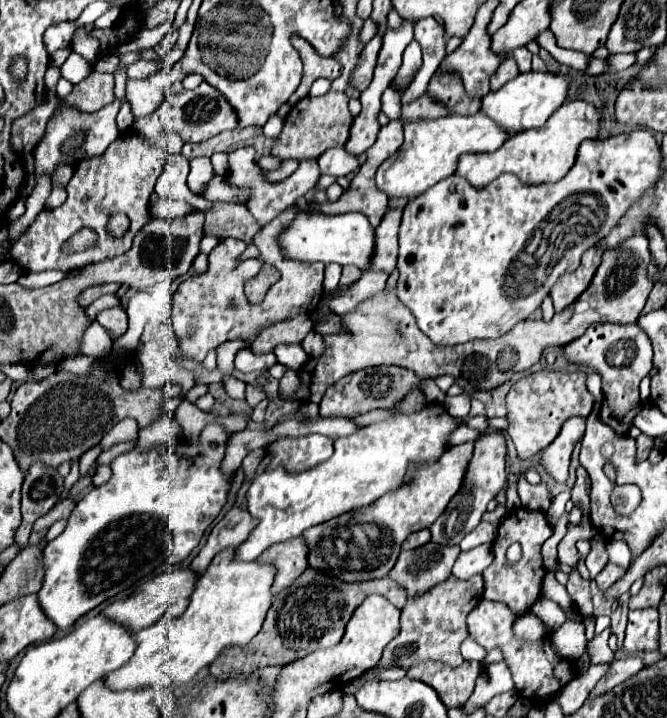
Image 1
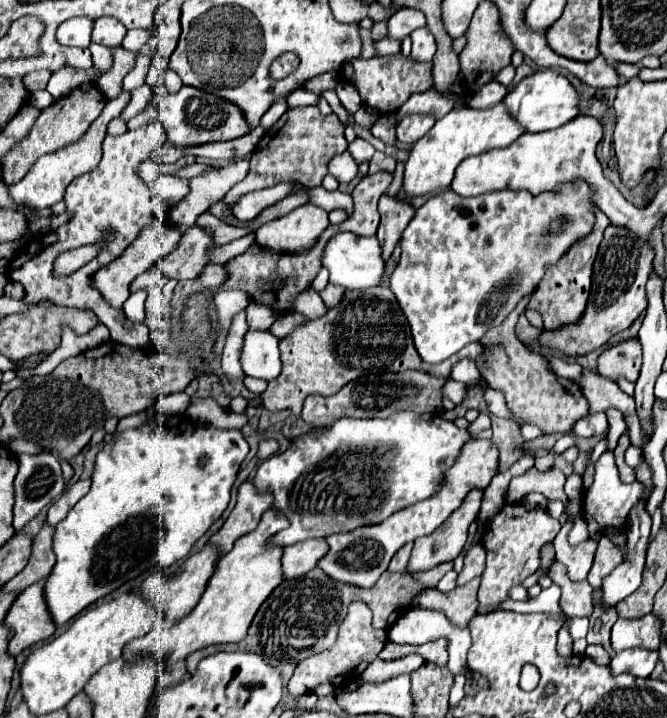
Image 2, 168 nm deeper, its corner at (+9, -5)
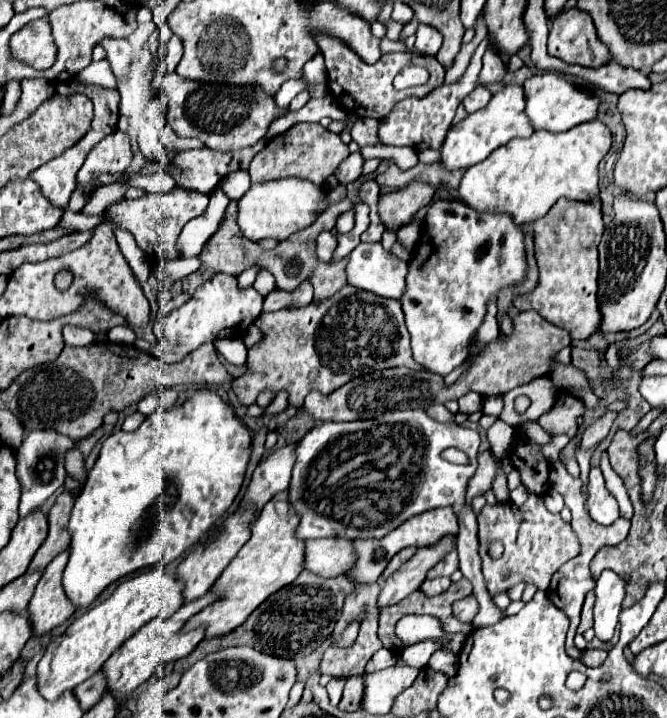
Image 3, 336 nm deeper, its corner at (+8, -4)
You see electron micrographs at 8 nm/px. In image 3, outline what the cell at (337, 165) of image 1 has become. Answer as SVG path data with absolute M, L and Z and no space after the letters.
M351 153L335 171L339 183L351 183L361 175L361 167L363 167L363 157L359 153Z

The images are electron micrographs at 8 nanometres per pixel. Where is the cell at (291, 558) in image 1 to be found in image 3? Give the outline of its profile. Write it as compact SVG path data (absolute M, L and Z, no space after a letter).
M313 539L305 541L305 569L321 577L337 577L355 561L349 539Z

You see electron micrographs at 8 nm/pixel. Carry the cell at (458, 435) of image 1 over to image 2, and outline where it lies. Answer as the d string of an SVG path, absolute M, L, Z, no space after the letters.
M480 414L480 416L470 424L468 432L470 432L472 436L476 436L478 432L482 432L482 430L486 430L486 428L490 428L490 416L488 416L488 414Z

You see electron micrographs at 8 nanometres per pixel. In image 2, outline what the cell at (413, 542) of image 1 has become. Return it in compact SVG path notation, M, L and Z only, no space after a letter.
M406 544L406 548L400 548L394 554L394 560L390 562L388 570L390 572L404 572L406 570L406 564L408 564L408 558L410 558L410 550L412 550L412 544Z

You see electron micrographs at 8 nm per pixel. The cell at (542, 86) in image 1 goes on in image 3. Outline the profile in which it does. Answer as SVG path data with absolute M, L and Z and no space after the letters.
M555 73L533 75L523 83L523 89L525 89L525 113L531 119L533 129L561 133L561 131L567 131L579 123L591 121L597 115L599 99L593 93L579 89L577 85L569 83L567 79L563 79Z

